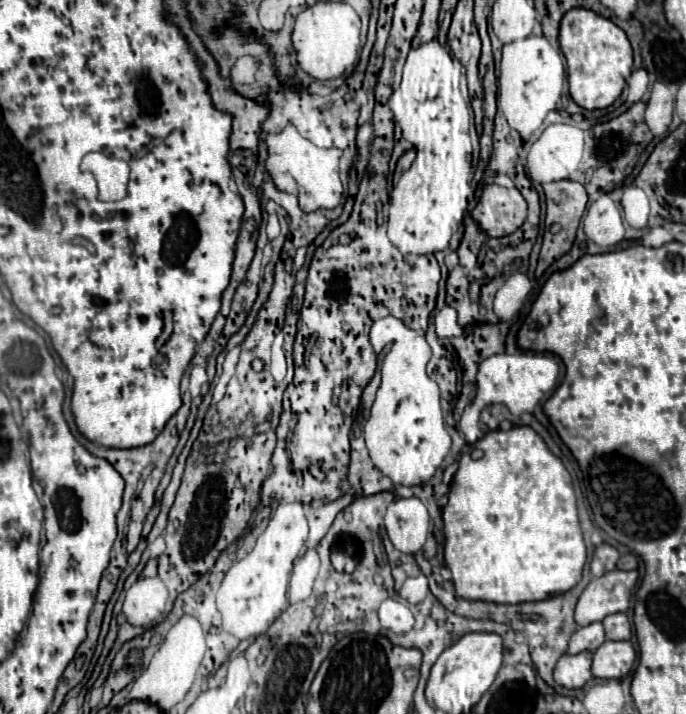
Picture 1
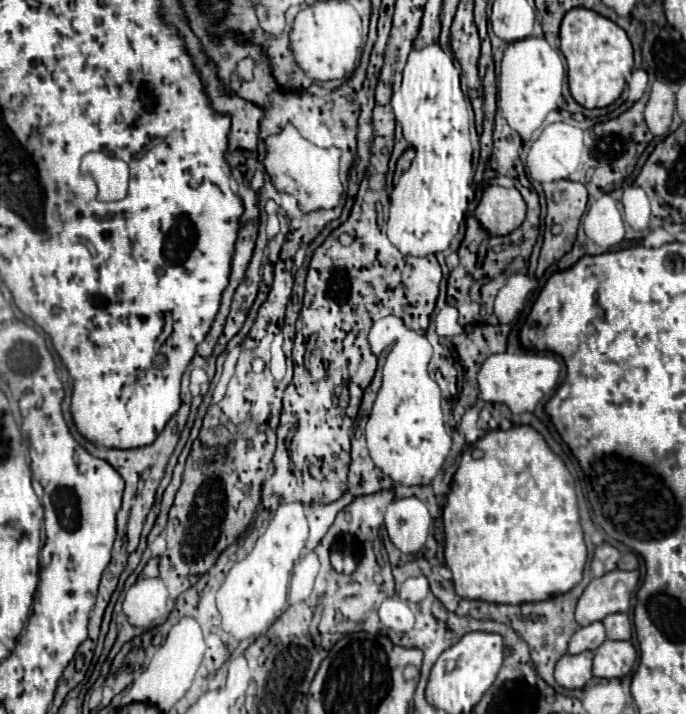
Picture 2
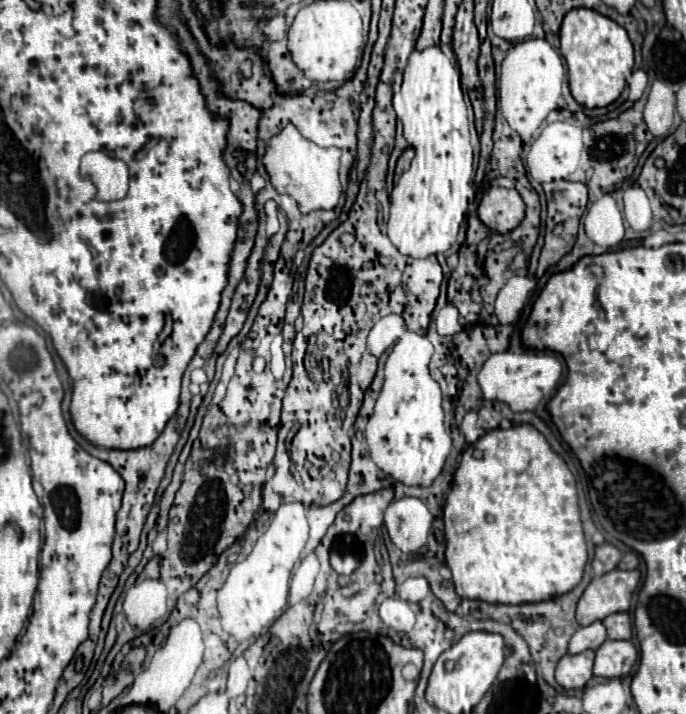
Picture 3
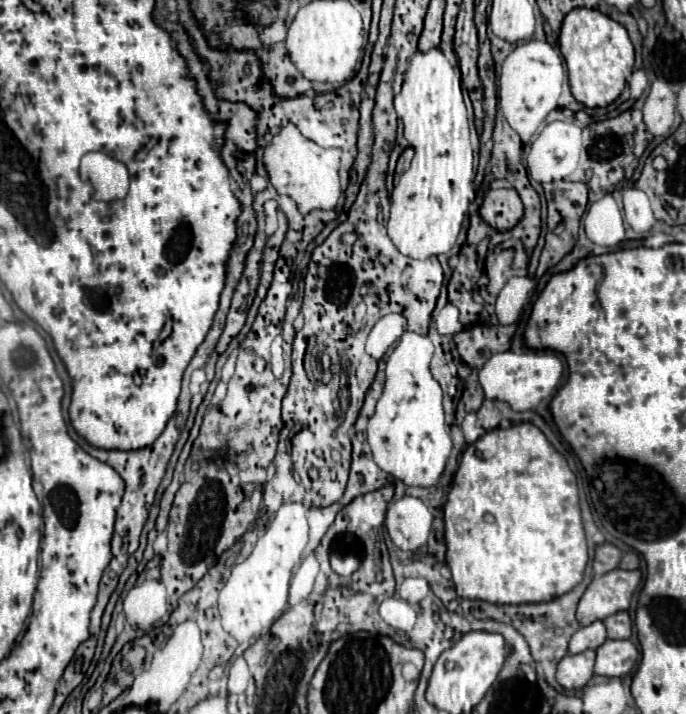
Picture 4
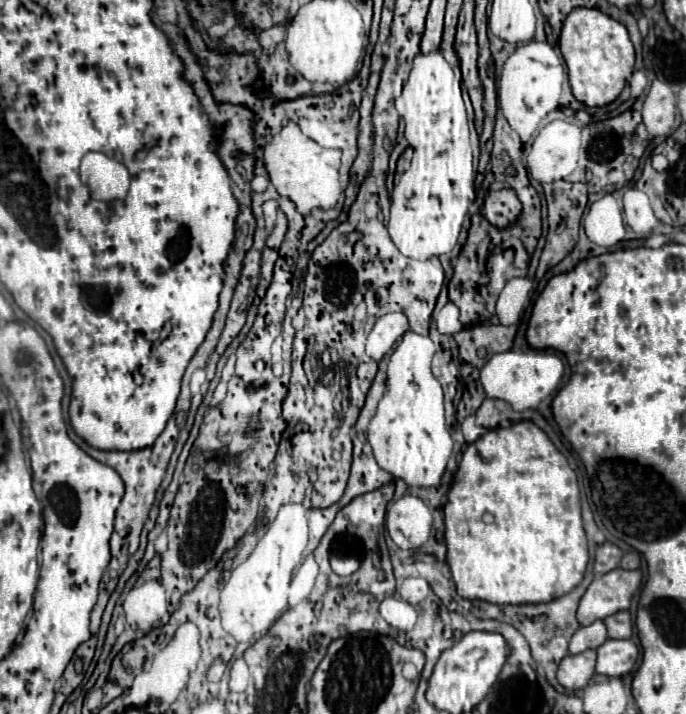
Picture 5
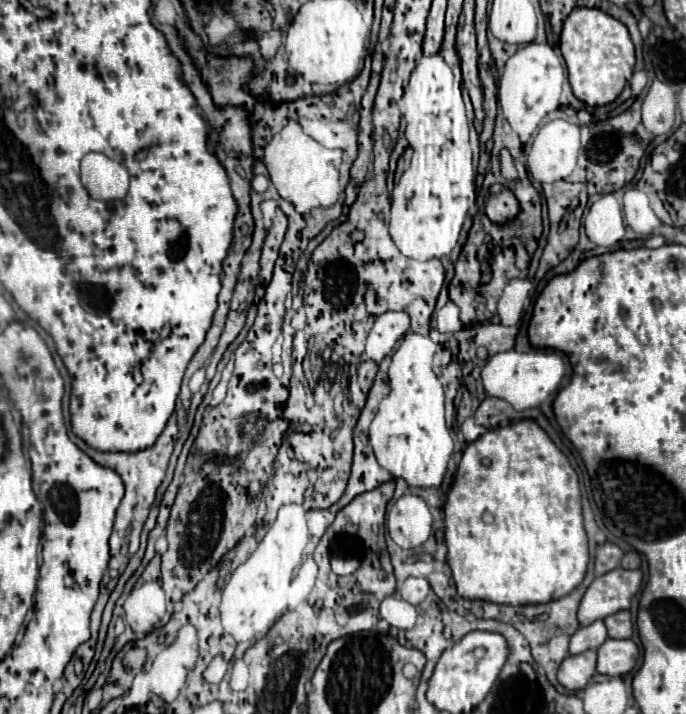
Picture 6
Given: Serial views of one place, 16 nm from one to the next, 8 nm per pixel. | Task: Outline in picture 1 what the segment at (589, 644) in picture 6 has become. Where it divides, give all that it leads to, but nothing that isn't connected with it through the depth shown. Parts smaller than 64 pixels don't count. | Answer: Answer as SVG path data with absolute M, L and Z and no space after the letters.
M594 622L594 624L590 624L590 626L578 628L578 630L574 632L574 636L570 638L568 654L580 654L580 652L584 652L584 650L594 652L604 640L606 640L606 636L604 636L604 626L602 626L602 622Z

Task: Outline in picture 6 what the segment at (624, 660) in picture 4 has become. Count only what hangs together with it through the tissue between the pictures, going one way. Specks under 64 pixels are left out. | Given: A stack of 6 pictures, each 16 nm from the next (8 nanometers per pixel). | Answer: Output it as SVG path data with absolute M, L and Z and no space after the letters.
M608 638L598 648L598 672L606 676L624 676L636 666L638 654L640 650L632 640Z

